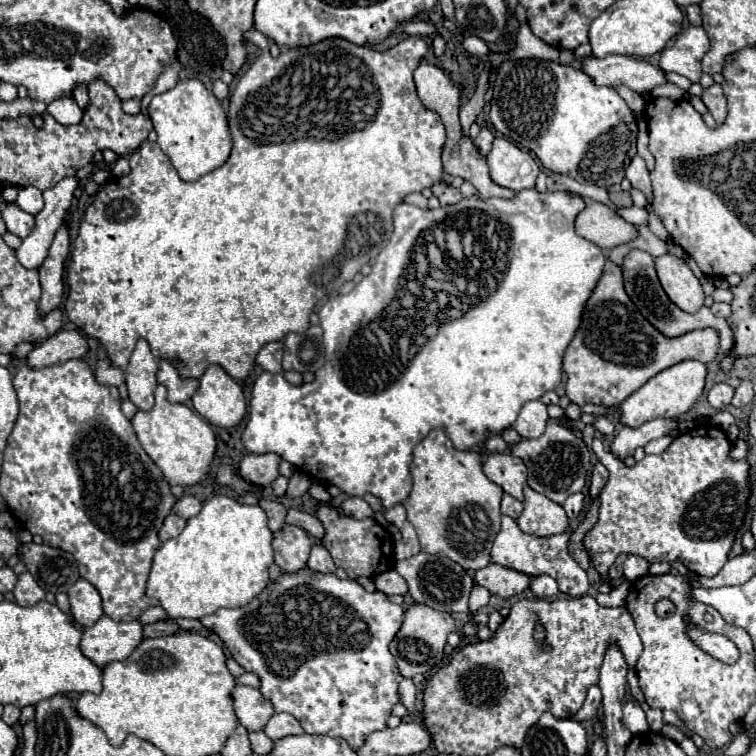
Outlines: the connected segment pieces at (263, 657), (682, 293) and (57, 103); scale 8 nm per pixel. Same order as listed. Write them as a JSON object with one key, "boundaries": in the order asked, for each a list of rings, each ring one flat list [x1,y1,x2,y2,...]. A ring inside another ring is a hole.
{"boundaries":[[[302,568,296,574,282,574,276,582,270,582,250,604,240,606,240,608,220,608,214,614,202,618,200,622,216,632,222,642,226,644,226,648,232,652,232,658,246,670,246,672,254,672,260,678,260,692,266,700,272,702,274,712,288,712,292,714,300,726,304,728,306,734,324,734,324,736,334,736,334,738,344,738,348,742,348,746,352,750,358,750,360,744,364,742,364,738,374,732,374,730,384,730,386,728,386,720,390,716,390,710,394,704,398,704,398,684,402,680,398,668,396,668,396,660,392,660,392,654,388,650,388,644,394,640,396,632,400,630,404,620,404,610,398,604,392,604,386,600,386,596,382,592,366,592,356,580,338,580,334,574,318,574,318,572,308,572,308,568],[360,616,364,616,364,620,368,620,368,632,362,632,360,626]],[[664,254,656,258,656,272,668,298,684,312,696,312,704,304,704,292,698,278,682,258]],[[54,100,48,104,48,112,60,124,78,124,82,120,82,110,76,100]]]}

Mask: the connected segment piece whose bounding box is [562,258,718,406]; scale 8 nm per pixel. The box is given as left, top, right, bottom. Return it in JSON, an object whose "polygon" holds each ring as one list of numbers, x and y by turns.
{"polygon":[[606,258,604,272,584,306,582,324,564,354,562,368,568,376,566,396,578,406,588,402,600,406,618,406,658,372,682,360,698,360,706,364,716,356,718,334,714,328,692,330,676,338,656,330,628,298,620,266]]}

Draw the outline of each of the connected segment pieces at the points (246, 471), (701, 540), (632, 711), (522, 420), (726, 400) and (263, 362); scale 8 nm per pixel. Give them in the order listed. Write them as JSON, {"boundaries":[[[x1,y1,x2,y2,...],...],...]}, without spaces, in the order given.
{"boundaries":[[[246,454,240,460,238,474,242,480,256,486,270,486,278,478,278,462,276,454]],[[696,426,690,432,680,434,668,450,658,456,646,456,634,468,626,468,612,452,604,452,602,442,596,438,592,444,598,460,608,468,610,478,600,494,600,516,592,530,586,532,582,544,592,558,598,574,608,580,608,570,620,554,638,554,648,562,682,562,698,576,712,578,720,572,728,560,728,552,734,544,734,536,746,514,748,498,748,464,744,460,728,460,730,442,718,426]],[[628,700,624,704,624,718,622,718,624,726,632,732,632,734,642,734,648,732,648,722,646,722,646,714,640,708,640,704,636,700]],[[532,400,522,406,518,420,514,422,514,430,522,438,538,438,544,432,546,422,548,422,546,404,542,404,540,400]],[[722,382,722,384,716,384,716,386,708,392,708,402,710,402,710,406,714,406,714,408,718,408,718,410,724,410,724,408,730,404,732,396,734,396,734,386]],[[284,342,266,344,256,356,256,364,268,372,280,372,282,370,282,350,284,350]]]}

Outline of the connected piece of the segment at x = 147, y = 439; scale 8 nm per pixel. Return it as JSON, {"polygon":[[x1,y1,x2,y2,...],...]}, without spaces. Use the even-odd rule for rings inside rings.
{"polygon":[[158,386,156,404,148,412,136,412,132,418,134,432,146,450,146,454,154,460,154,464,162,470,164,478,172,486,196,486,208,476,216,454,216,434,210,424,196,412,192,412,184,404,170,404,166,400,166,388]]}

